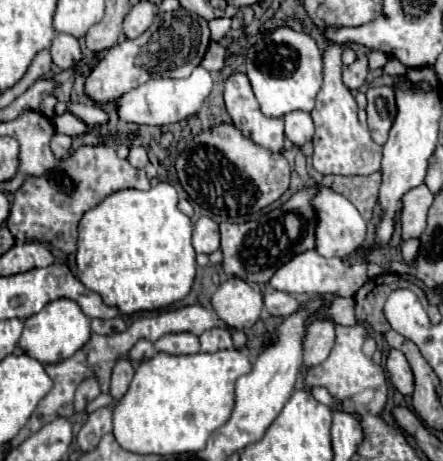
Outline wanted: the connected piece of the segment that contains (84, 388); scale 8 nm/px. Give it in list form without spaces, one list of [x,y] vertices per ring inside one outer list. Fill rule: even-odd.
[[[96,376],[86,378],[86,380],[78,386],[78,390],[76,390],[76,400],[74,400],[74,408],[76,408],[76,412],[84,412],[86,404],[92,402],[98,394],[100,394],[100,386],[98,386]]]

